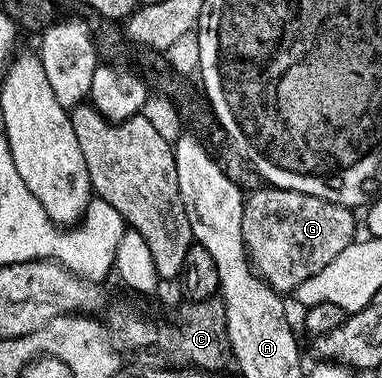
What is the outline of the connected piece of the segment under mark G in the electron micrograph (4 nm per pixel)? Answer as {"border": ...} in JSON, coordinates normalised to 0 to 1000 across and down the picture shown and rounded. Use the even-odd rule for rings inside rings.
{"border":[[[696,489],[641,524],[634,622],[657,704],[702,757],[738,780],[838,728],[877,680],[929,640],[932,585],[919,550],[885,548],[817,513]]]}

